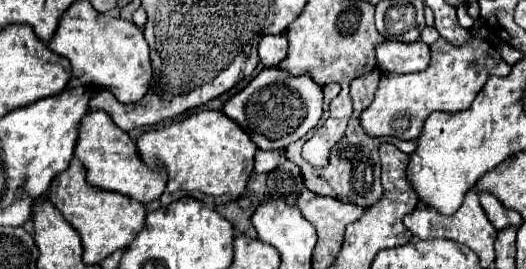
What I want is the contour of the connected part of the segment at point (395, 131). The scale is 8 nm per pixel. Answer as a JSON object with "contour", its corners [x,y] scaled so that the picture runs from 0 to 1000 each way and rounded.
{"contour":[[[844,145],[821,160],[821,227],[798,271],[753,279],[730,271],[722,286],[707,390],[684,428],[684,465],[703,509],[757,509],[791,517],[806,472],[806,442],[825,413],[871,420],[897,390],[920,309],[947,279],[970,271],[970,242],[954,227],[943,175],[916,145],[894,145],[878,175],[859,175]]]}

